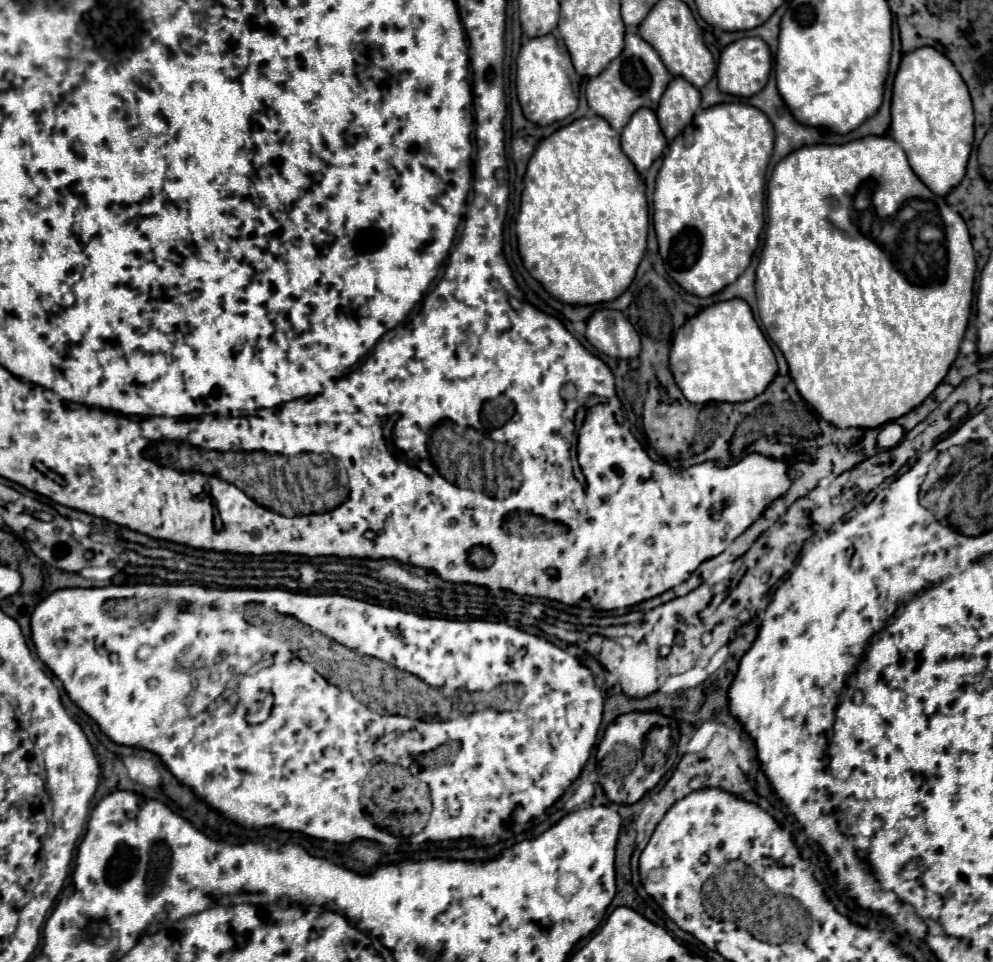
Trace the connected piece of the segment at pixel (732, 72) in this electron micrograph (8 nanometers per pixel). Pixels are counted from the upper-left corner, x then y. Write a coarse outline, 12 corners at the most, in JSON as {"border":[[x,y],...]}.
{"border":[[741,38],[719,58],[723,94],[749,98],[771,72],[761,38]]}

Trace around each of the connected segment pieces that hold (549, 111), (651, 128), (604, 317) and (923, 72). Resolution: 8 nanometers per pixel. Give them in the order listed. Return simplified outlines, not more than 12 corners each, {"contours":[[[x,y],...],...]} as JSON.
{"contours":[[[553,34],[517,58],[523,116],[549,126],[577,110],[579,84]],[[649,108],[621,132],[621,148],[637,172],[663,154],[667,140]],[[611,308],[587,320],[585,336],[601,354],[631,360],[641,352],[627,316]],[[935,48],[903,56],[893,136],[931,194],[961,184],[973,106]]]}

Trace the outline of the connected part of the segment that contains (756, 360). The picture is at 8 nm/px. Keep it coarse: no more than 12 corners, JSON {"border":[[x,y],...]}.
{"border":[[745,300],[689,318],[671,372],[693,404],[747,402],[777,374]]}

